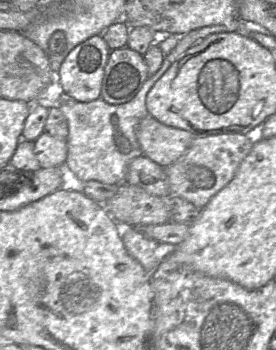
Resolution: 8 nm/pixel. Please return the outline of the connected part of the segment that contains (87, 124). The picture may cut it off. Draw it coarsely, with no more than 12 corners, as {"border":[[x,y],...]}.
{"border":[[239,18],[178,35],[135,97],[112,105],[56,95],[68,122],[64,166],[83,181],[123,183],[142,156],[146,96],[172,63]]}

